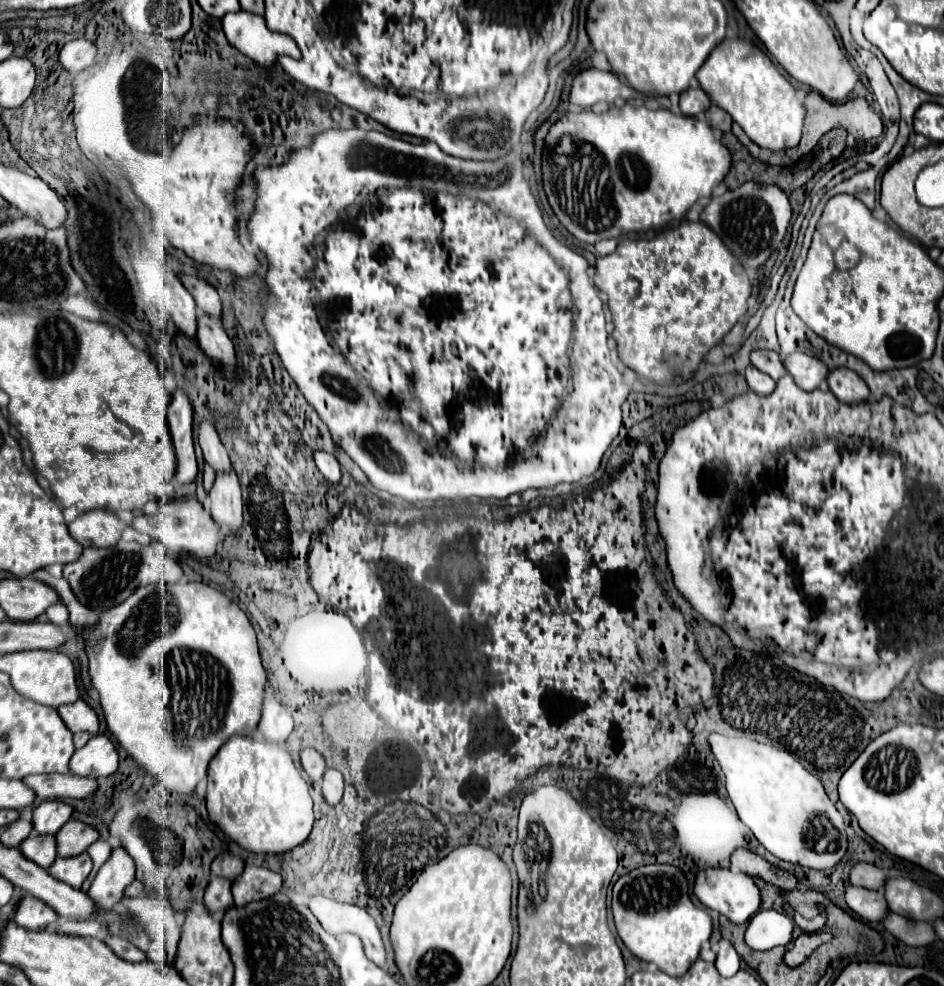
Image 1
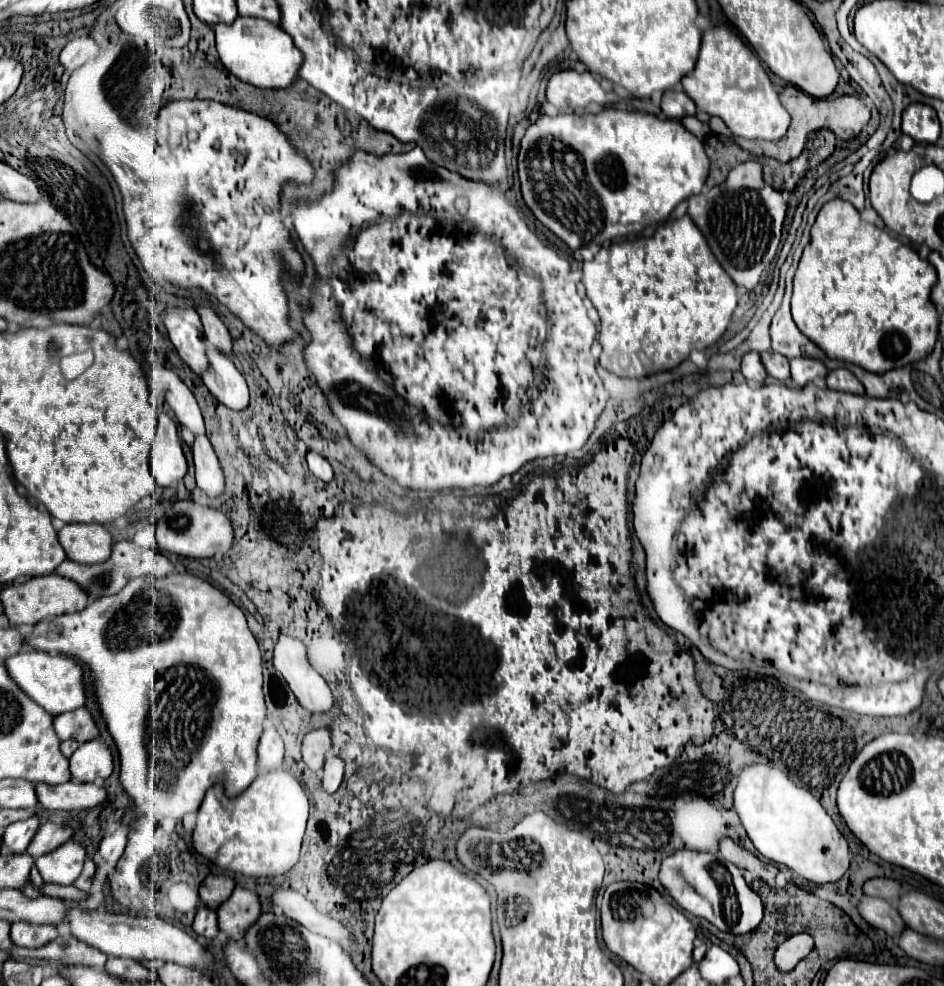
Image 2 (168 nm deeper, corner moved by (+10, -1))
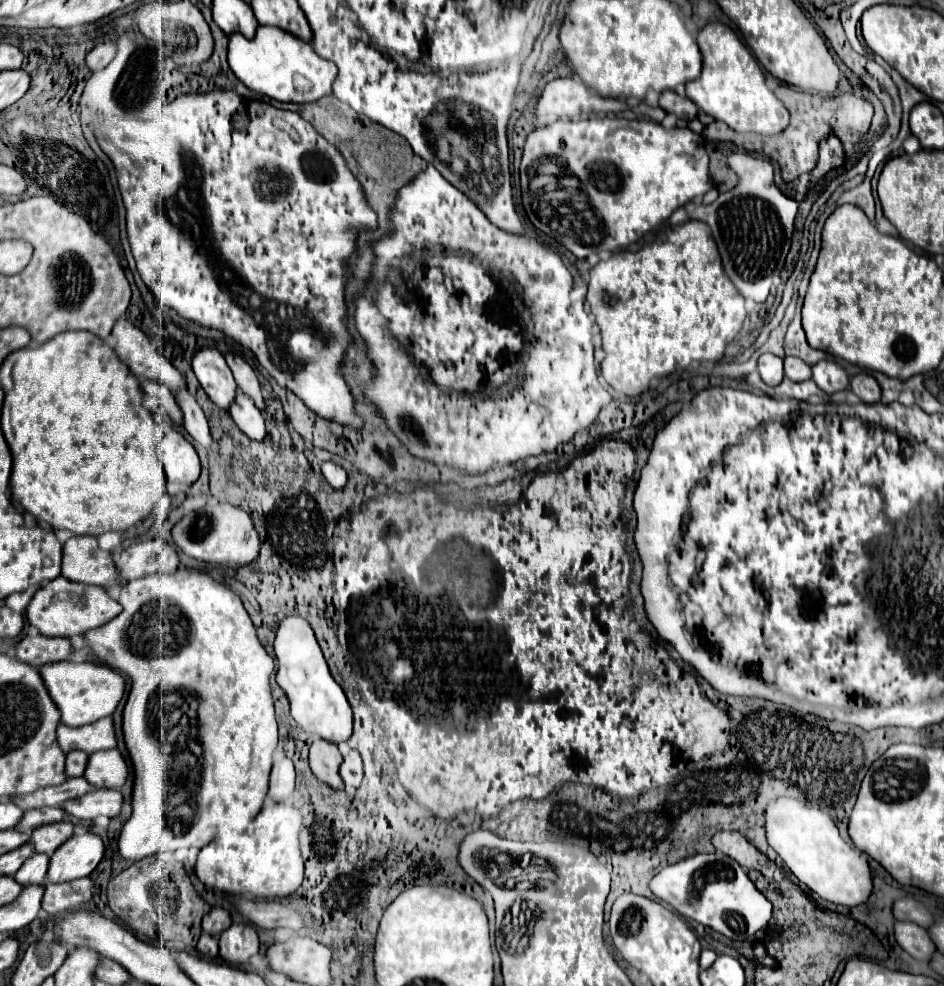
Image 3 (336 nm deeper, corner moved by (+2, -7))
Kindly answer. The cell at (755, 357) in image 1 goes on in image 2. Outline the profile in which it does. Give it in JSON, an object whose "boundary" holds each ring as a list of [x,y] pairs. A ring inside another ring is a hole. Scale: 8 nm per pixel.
{"boundary":[[[764,352],[762,362],[764,362],[770,376],[778,378],[780,382],[790,380],[790,360],[786,356],[780,356],[780,354],[774,354],[774,352]]]}

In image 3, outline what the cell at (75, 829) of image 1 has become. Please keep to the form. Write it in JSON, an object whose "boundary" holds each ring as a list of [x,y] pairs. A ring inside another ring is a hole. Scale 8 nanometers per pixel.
{"boundary":[[[56,822],[56,824],[46,824],[36,828],[32,832],[32,840],[36,852],[52,856],[54,850],[58,850],[72,834],[74,834],[74,826],[70,822]]]}

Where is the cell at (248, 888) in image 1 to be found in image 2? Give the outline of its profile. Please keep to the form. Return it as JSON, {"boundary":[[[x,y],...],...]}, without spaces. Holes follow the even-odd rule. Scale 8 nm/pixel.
{"boundary":[[[236,886],[232,896],[218,908],[218,928],[226,934],[228,940],[240,940],[258,916],[258,896],[246,888]]]}

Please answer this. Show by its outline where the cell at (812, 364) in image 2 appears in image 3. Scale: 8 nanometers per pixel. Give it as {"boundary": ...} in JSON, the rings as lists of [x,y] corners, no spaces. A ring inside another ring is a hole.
{"boundary":[[[822,360],[812,366],[812,380],[820,390],[828,394],[848,388],[848,374],[836,362],[830,360]]]}

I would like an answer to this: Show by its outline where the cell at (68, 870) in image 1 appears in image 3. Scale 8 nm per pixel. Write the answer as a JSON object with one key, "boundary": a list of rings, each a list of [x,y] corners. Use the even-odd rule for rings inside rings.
{"boundary":[[[78,832],[68,838],[50,858],[48,882],[70,882],[84,876],[98,866],[104,856],[104,844],[100,836],[92,832]]]}

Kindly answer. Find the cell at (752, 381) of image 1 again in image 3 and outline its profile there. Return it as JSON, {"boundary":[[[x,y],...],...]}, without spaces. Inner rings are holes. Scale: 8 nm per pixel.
{"boundary":[[[762,354],[758,358],[758,372],[762,376],[762,380],[768,386],[778,386],[782,376],[784,376],[784,364],[782,358],[774,356],[774,354]]]}

